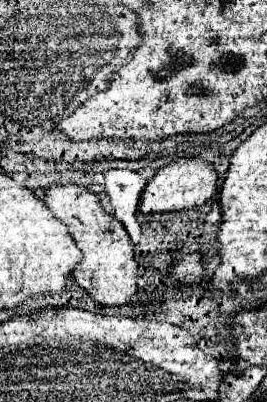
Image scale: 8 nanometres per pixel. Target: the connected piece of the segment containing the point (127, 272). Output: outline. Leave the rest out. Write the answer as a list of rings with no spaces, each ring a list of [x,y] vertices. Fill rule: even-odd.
[[[76,182],[68,184],[52,184],[42,192],[42,200],[54,212],[58,220],[62,220],[74,236],[82,252],[82,260],[76,264],[74,280],[102,306],[124,306],[136,294],[136,272],[138,264],[132,254],[132,240],[122,222],[118,222],[112,214],[108,214],[98,198],[98,194],[90,192],[86,186],[78,186]]]

